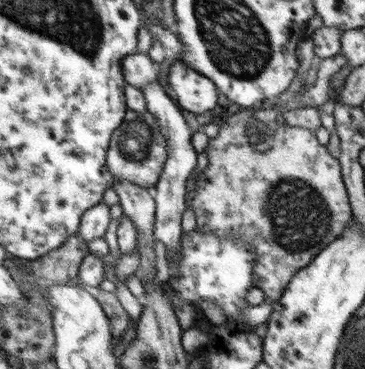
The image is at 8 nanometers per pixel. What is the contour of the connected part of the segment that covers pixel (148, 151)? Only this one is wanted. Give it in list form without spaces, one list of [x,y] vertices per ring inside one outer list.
[[[128,111],[125,114],[124,123],[113,133],[113,139],[110,140],[110,149],[106,156],[109,171],[115,179],[124,179],[151,190],[165,171],[166,158],[168,158],[166,144],[168,143],[166,137],[162,135],[158,119],[152,113]]]

